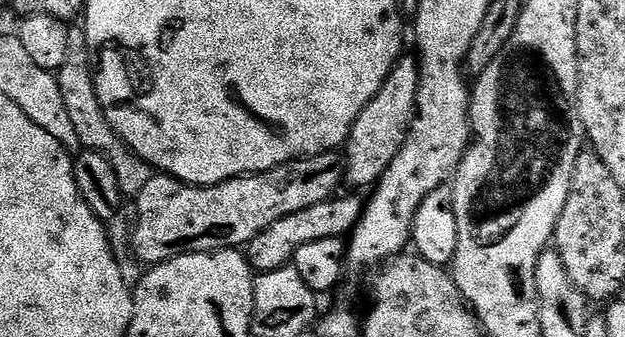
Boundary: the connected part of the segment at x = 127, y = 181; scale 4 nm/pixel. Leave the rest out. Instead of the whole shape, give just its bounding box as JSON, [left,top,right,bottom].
[56,23,155,197]

